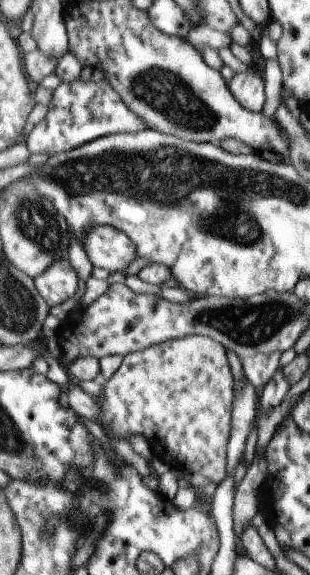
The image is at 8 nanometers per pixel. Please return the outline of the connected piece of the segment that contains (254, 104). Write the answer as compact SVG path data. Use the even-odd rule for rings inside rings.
M251 72L234 74L227 83L228 91L250 113L261 113L264 104L264 87L261 75Z

